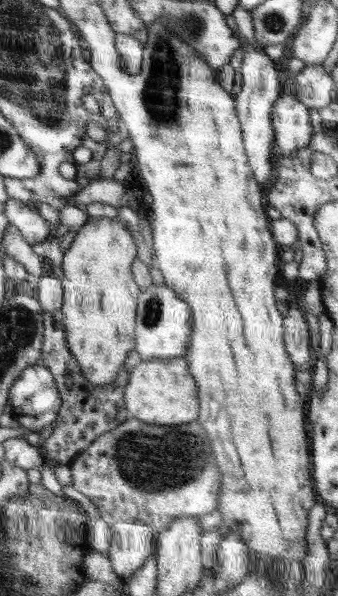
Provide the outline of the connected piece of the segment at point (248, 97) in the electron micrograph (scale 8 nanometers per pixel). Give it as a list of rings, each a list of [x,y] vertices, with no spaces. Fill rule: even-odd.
[[[242,44],[244,61],[238,70],[241,73],[242,89],[234,96],[235,108],[241,125],[241,134],[244,149],[251,167],[252,177],[257,181],[259,188],[270,181],[272,173],[272,146],[275,142],[274,128],[272,127],[272,108],[274,102],[284,87],[282,73],[275,69],[272,60],[264,52],[256,50],[251,44]]]

